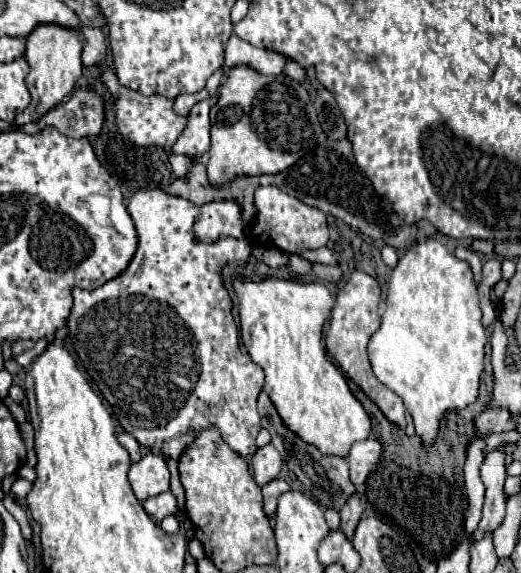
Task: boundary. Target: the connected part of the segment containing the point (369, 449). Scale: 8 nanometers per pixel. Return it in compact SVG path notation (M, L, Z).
M368 438L352 444L346 460L350 464L350 480L356 488L366 482L370 470L376 466L380 458L380 452L382 452L382 444L376 438Z

